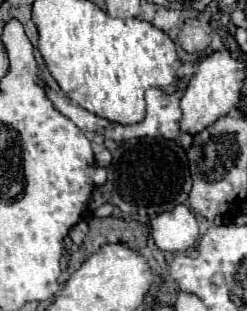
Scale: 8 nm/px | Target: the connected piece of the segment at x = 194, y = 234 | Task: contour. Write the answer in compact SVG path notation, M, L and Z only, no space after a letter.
M179 204L151 222L151 236L161 250L185 252L199 240L199 222L185 204Z

